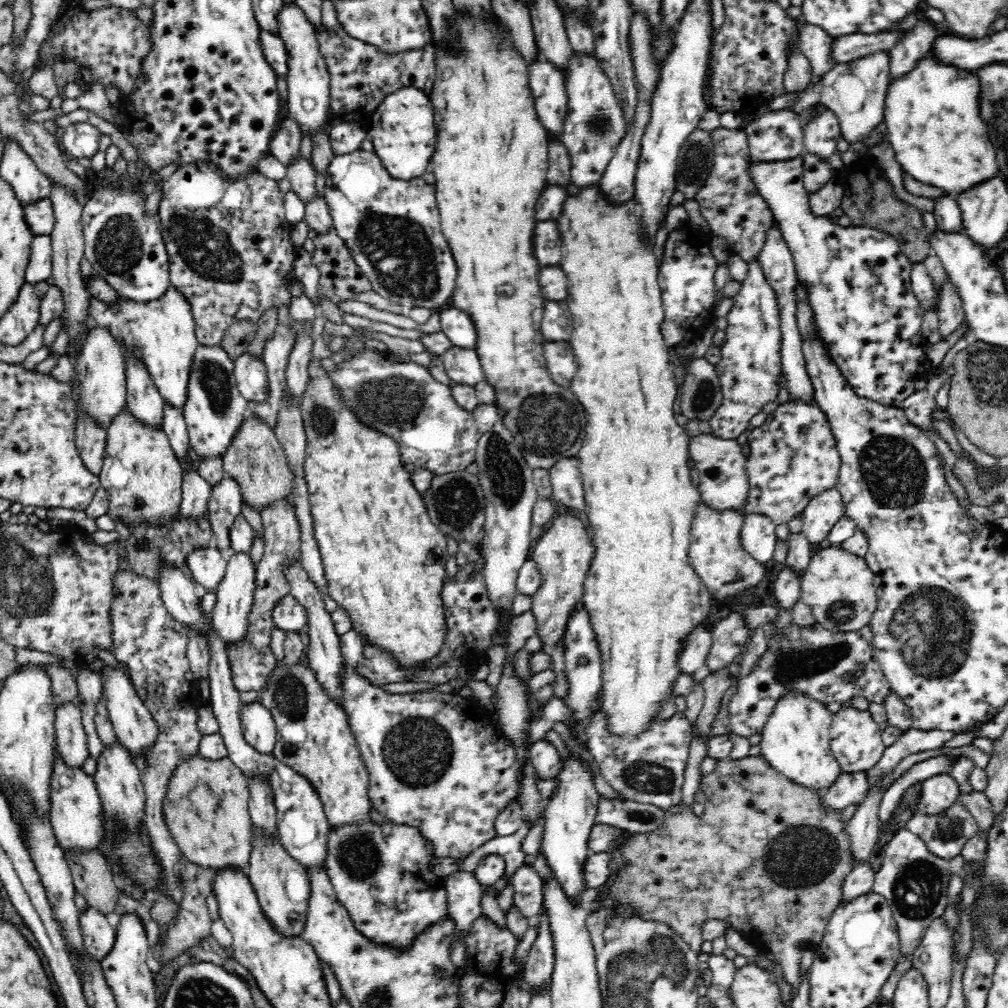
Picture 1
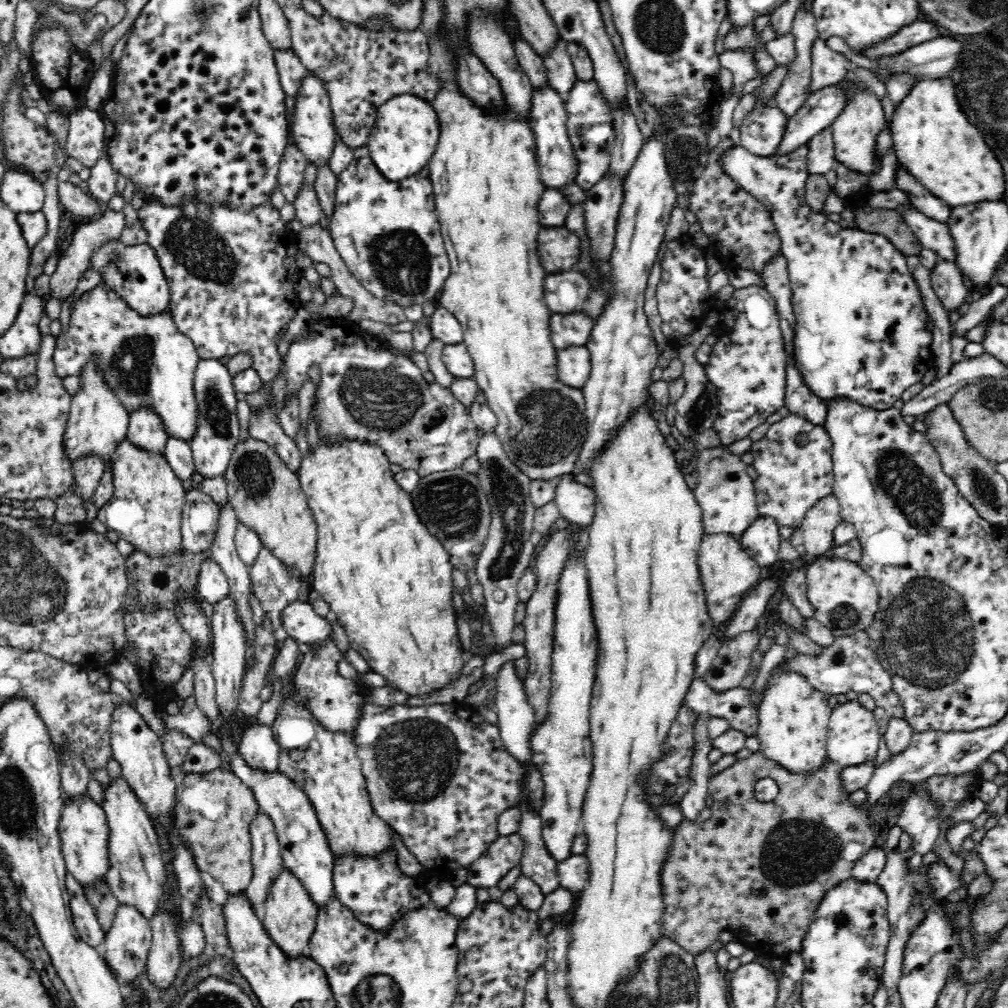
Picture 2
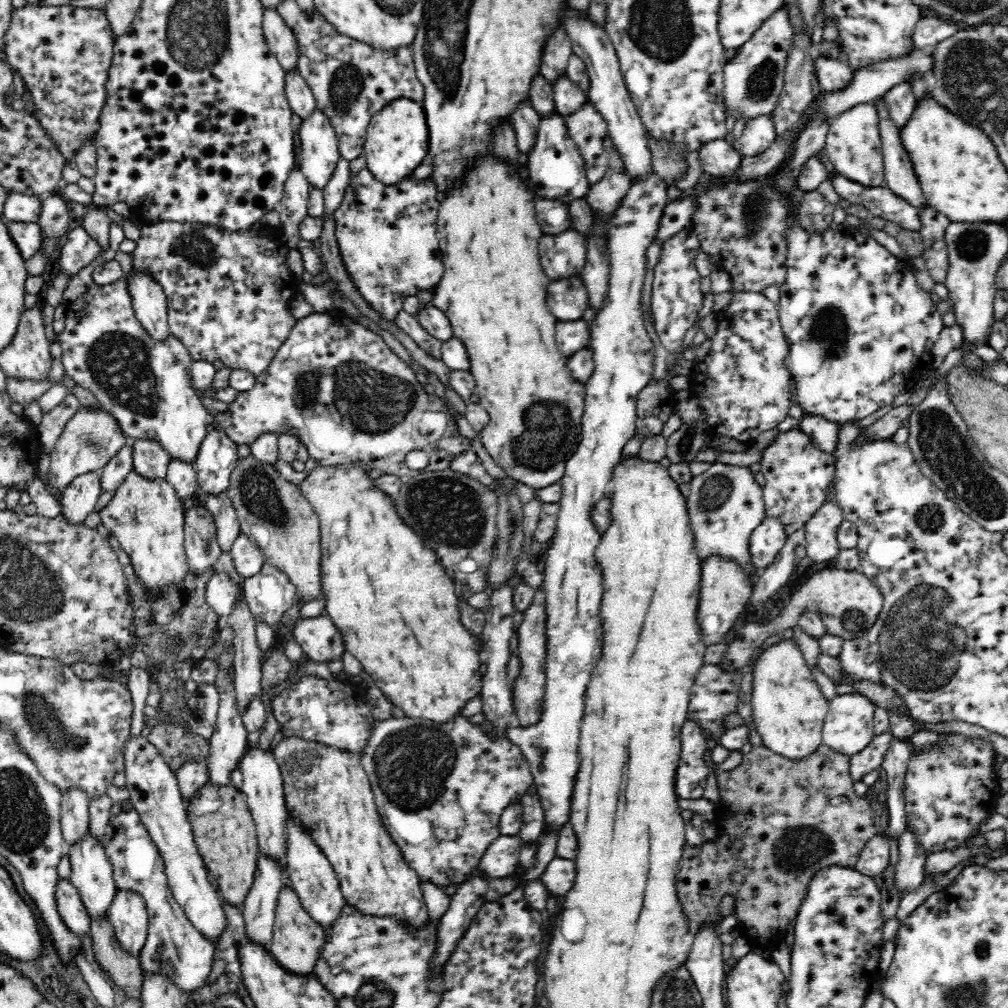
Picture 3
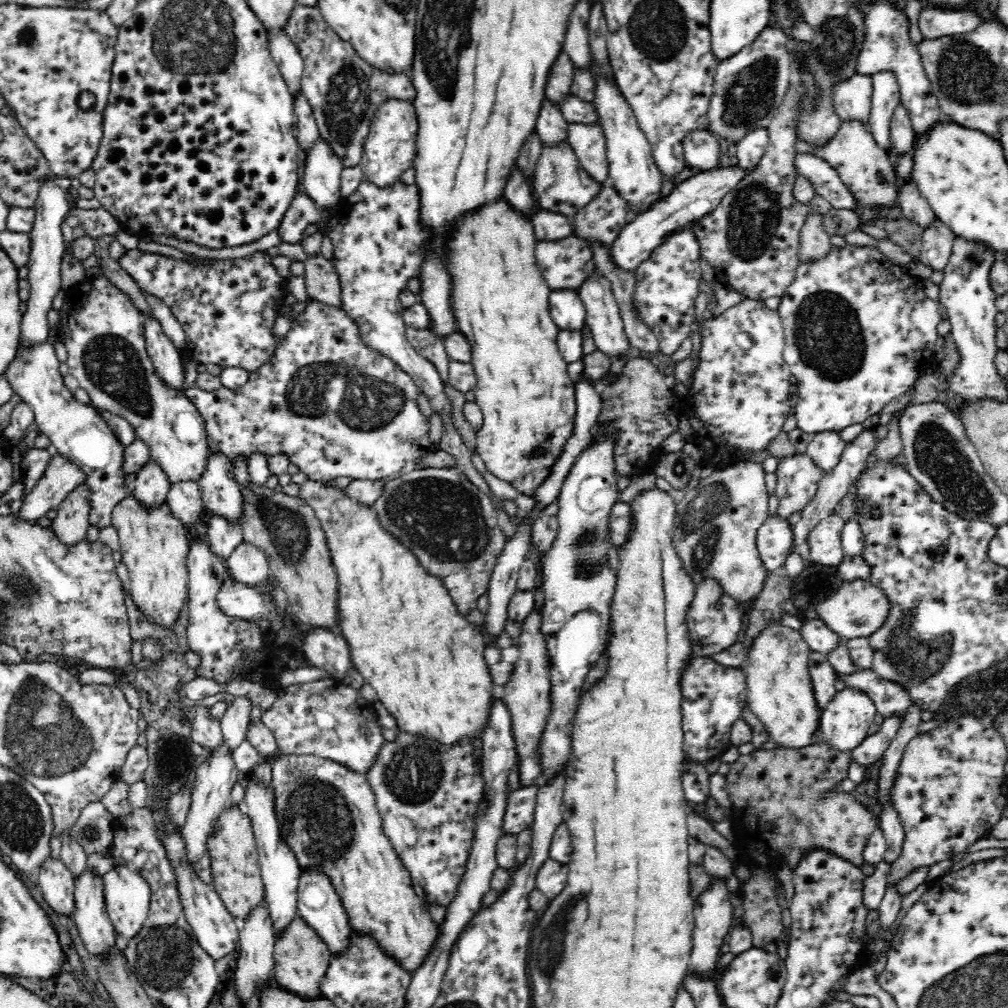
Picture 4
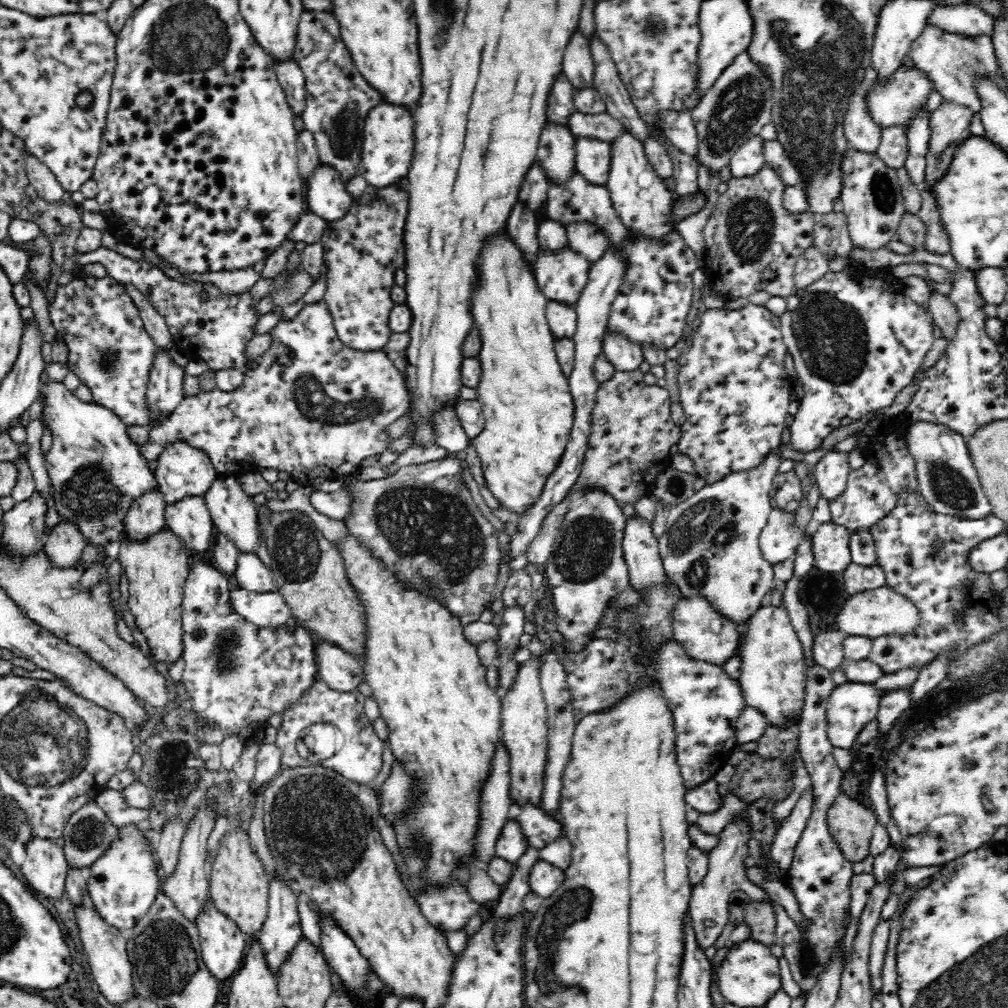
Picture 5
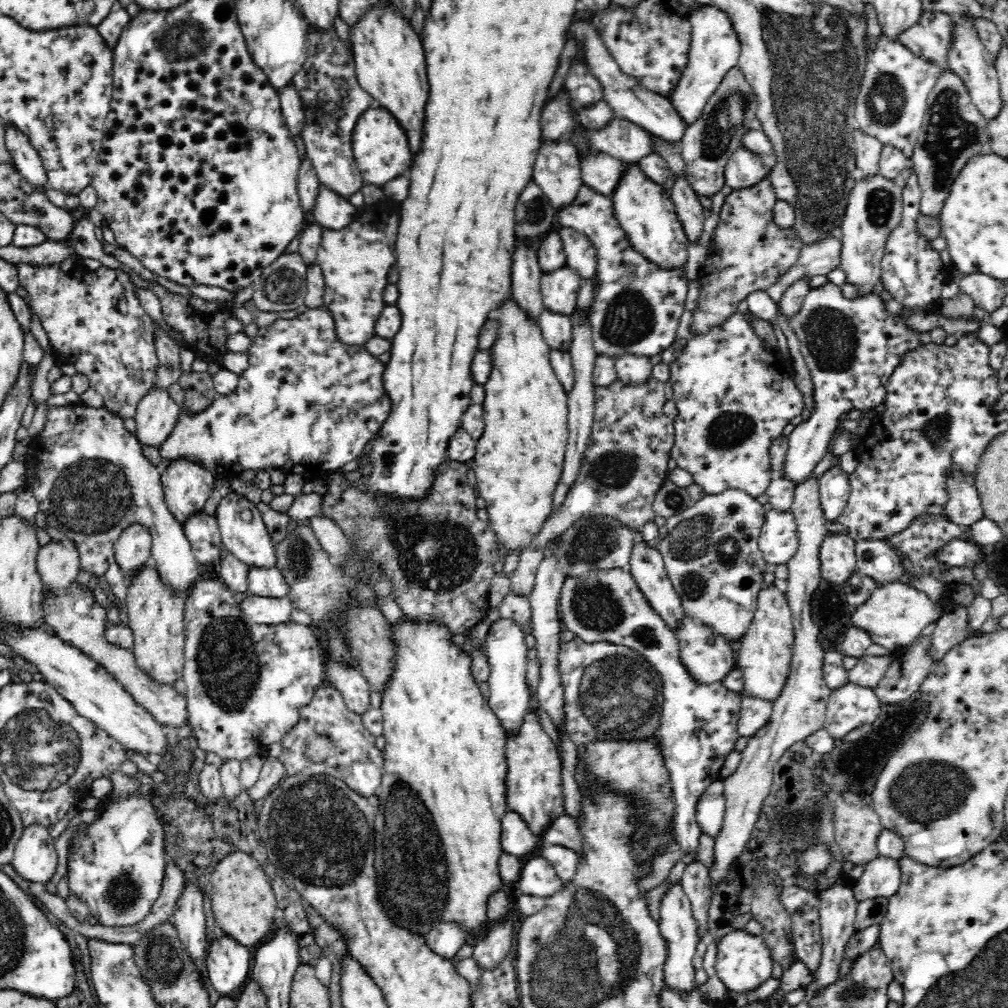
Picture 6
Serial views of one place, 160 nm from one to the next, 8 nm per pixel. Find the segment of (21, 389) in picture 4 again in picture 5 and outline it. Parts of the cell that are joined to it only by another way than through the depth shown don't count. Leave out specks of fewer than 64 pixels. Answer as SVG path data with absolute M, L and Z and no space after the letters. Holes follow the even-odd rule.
M45 381L41 388L41 394L43 394L42 399L45 404L43 406L42 421L43 424L47 424L47 428L49 428L52 437L50 450L45 453L46 468L50 477L50 492L52 495L52 500L54 500L54 510L56 510L56 513L60 515L60 522L68 521L68 523L74 523L74 525L78 527L78 530L80 530L80 533L82 533L82 537L84 537L86 545L89 544L96 548L101 546L105 549L105 547L110 544L110 542L120 542L123 536L123 520L125 519L128 509L131 508L138 498L144 496L144 494L147 492L150 492L154 489L159 489L159 484L155 478L155 471L151 470L150 466L148 465L150 460L148 460L141 453L141 446L136 444L136 442L133 441L133 438L128 434L128 425L117 414L114 414L112 410L94 402L83 402L82 400L78 399L74 393L66 389L66 386L64 386L62 382Z

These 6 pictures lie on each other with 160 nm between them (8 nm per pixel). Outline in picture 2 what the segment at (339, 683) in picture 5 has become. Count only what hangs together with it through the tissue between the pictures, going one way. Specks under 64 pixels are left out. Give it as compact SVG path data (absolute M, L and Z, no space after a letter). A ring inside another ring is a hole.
M296 600L281 611L282 624L296 642L314 646L331 639L333 633L331 616L322 617L314 613L311 601L302 603Z

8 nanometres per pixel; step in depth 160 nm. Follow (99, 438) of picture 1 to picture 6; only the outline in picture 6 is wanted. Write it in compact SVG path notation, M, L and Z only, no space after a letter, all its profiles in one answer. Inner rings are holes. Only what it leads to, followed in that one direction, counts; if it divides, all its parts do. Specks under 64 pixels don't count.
M50 541L36 554L36 571L45 595L59 595L74 583L80 572L80 559L74 541Z

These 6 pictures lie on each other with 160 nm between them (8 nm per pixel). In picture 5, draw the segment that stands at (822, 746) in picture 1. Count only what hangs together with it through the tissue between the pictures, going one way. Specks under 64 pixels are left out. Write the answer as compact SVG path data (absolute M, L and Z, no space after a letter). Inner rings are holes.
M766 601L748 620L748 631L738 650L742 675L739 684L746 705L758 709L770 725L782 726L787 717L801 715L806 687L806 659L802 643L794 630L787 610Z

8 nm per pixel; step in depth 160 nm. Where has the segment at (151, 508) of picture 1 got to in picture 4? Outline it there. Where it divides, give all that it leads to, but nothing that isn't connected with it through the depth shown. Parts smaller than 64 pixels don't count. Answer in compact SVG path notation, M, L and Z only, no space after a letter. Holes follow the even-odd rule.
M133 494L114 507L111 525L119 536L121 561L128 569L128 587L136 608L154 625L169 627L174 624L188 598L187 554L190 545L184 525L172 515L165 502L148 509L140 505Z

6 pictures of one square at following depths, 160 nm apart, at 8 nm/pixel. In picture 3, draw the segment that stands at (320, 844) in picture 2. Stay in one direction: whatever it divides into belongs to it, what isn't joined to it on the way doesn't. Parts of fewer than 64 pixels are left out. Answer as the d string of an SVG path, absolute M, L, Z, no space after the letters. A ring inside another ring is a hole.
M288 817L287 827L287 872L290 879L290 886L302 903L304 910L316 921L324 930L334 926L336 920L341 915L342 907L345 905L343 892L341 891L337 872L334 872L330 861L322 853L320 847L310 841L310 835L302 829L299 822L293 822L293 818Z

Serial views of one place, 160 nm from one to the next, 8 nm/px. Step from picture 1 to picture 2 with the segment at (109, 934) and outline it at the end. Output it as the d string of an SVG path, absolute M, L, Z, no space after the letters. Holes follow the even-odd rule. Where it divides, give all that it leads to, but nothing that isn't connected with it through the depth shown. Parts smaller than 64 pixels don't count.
M76 892L70 895L69 905L72 920L74 921L74 925L76 925L76 930L79 932L81 939L90 946L98 946L104 940L105 934L84 892Z

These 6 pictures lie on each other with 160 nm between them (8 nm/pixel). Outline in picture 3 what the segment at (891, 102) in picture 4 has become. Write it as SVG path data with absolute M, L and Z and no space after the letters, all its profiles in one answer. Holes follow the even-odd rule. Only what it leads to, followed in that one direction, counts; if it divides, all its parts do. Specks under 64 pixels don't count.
M878 96L870 100L878 113L878 134L882 141L882 154L884 165L884 186L893 194L907 200L914 207L924 207L927 199L922 189L907 150L900 138L900 130L891 119L885 98Z

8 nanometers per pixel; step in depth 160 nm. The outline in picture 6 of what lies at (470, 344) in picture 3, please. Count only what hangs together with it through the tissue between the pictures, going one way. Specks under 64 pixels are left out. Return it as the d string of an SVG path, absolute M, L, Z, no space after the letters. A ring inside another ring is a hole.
M510 297L501 308L492 312L498 319L498 340L491 348L493 369L490 378L484 385L483 419L485 429L476 441L474 468L471 471L473 481L478 484L479 496L484 499L488 513L488 523L496 535L498 546L502 545L506 558L508 555L518 555L530 546L534 537L543 528L545 520L551 515L553 494L561 480L568 440L568 393L560 385L550 365L550 351L544 341L538 324L532 323L526 317L514 299Z

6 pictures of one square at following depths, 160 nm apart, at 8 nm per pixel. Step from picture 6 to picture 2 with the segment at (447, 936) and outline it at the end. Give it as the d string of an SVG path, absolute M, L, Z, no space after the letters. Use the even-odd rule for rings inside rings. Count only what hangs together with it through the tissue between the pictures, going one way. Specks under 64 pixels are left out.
M463 703L432 704L414 706L414 708L403 704L396 704L391 708L365 704L362 708L362 718L360 718L354 733L353 743L357 747L357 754L361 761L361 769L365 776L374 813L400 836L404 846L422 865L423 870L434 870L439 875L451 873L461 868L468 869L475 860L478 860L488 850L490 844L500 837L497 829L498 816L520 804L525 796L524 780L533 768L530 762L520 762L506 750L498 727L489 724L484 717L478 714L477 710L469 709Z

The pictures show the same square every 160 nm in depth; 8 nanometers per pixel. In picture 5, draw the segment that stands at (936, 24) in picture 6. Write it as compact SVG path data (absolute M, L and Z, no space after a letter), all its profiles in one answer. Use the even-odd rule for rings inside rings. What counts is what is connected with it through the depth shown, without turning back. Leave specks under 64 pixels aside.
M927 22L922 34L912 42L910 46L910 53L908 57L911 58L913 64L920 70L923 70L933 83L934 90L940 92L943 98L949 98L955 104L961 104L962 106L969 106L974 112L980 110L980 99L978 99L978 93L976 93L976 87L974 87L974 81L972 81L972 74L989 74L991 78L997 80L1001 88L1006 89L1002 84L1002 77L1000 77L1000 71L996 69L996 55L994 55L993 39L986 37L986 35L975 36L968 34L960 34L959 32L948 32L939 26L934 26L931 22Z

